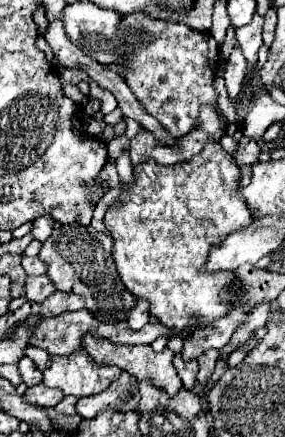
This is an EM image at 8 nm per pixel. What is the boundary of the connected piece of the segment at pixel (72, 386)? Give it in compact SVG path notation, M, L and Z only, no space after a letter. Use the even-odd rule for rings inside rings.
M75 350L69 356L51 356L51 368L43 374L45 386L59 388L65 396L83 398L103 392L119 378L121 370L115 366L99 366L85 350Z

